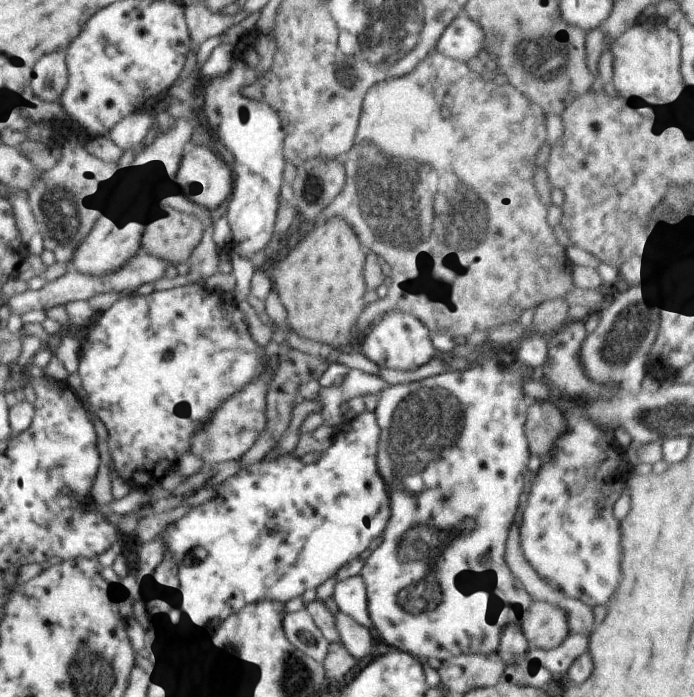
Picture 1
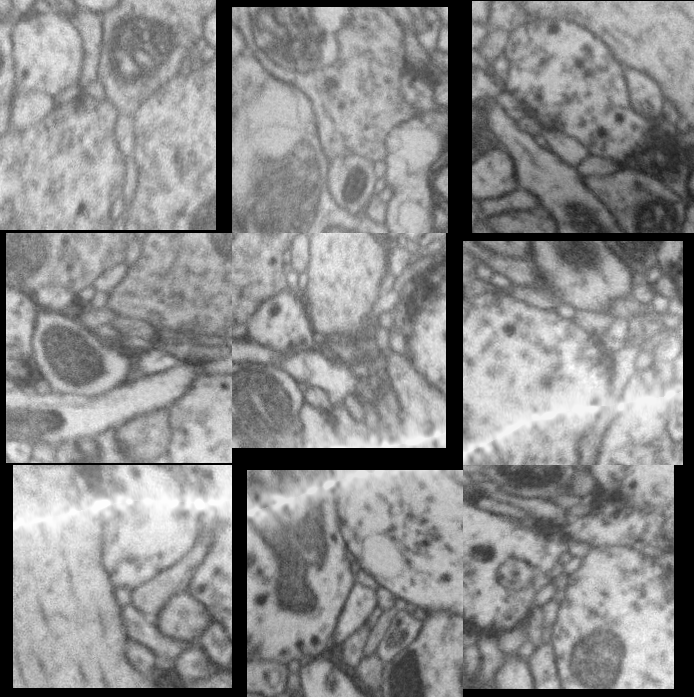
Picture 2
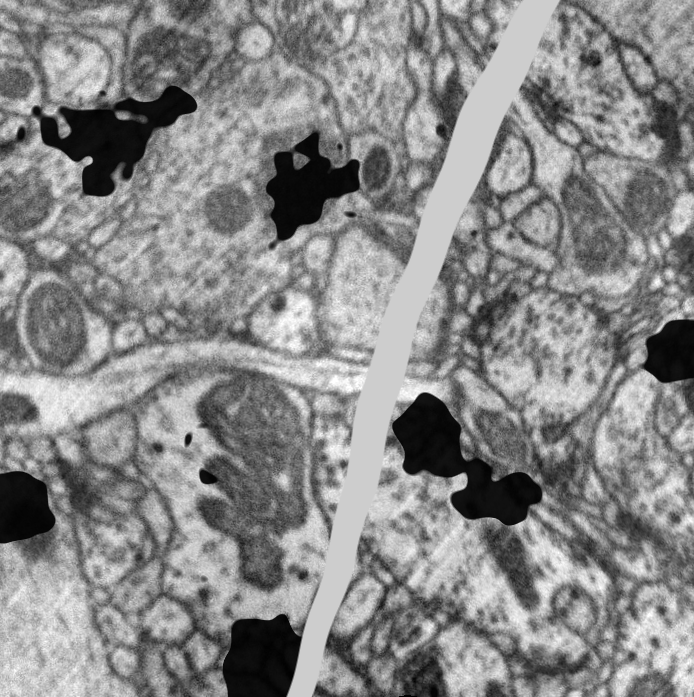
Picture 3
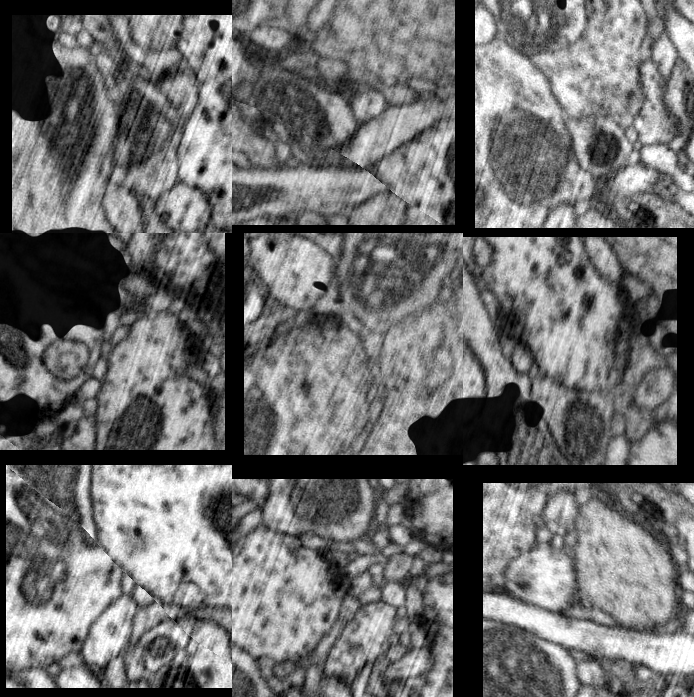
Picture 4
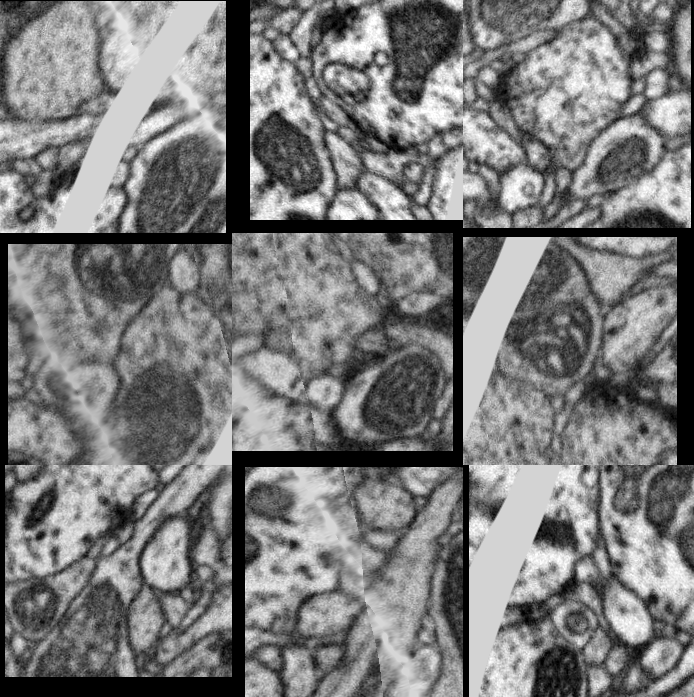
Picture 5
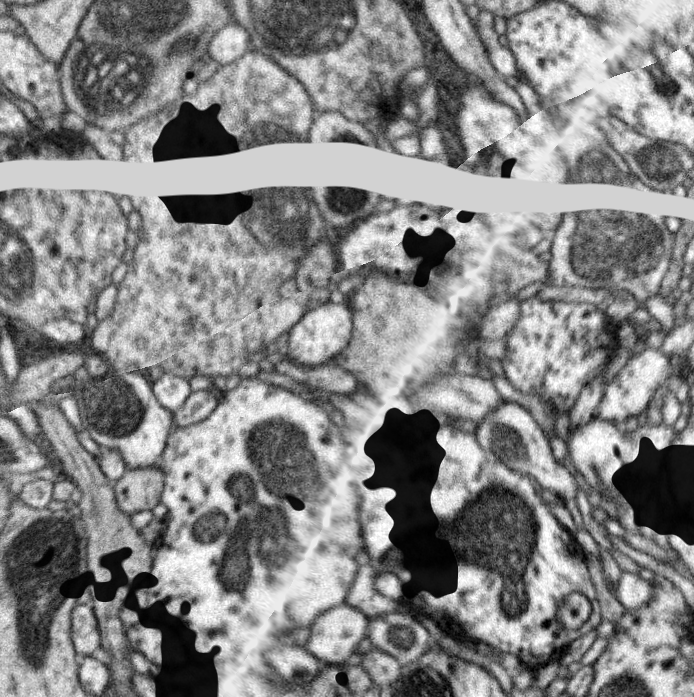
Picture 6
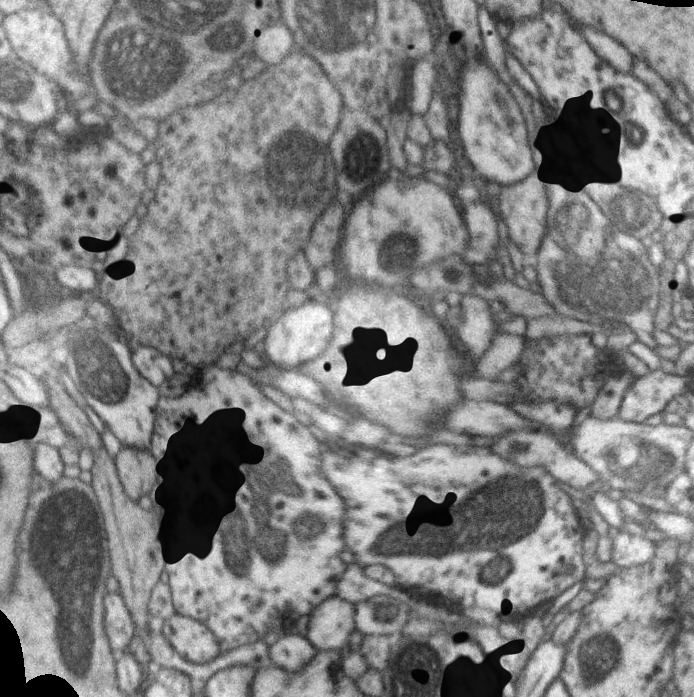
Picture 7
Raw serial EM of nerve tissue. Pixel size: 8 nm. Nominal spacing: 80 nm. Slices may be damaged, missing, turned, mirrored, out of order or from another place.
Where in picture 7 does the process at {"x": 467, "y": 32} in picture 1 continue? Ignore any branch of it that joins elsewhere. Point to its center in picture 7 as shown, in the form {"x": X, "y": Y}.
{"x": 276, "y": 43}

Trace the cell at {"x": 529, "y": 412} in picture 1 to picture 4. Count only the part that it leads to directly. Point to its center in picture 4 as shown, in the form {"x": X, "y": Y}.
{"x": 159, "y": 26}

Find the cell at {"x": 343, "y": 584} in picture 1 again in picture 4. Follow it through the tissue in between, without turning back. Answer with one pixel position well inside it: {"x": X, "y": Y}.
{"x": 110, "y": 636}

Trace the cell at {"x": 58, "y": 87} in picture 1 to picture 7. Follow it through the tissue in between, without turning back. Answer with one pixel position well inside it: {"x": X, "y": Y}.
{"x": 608, "y": 50}

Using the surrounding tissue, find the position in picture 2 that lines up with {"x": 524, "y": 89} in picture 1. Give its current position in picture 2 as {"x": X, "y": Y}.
{"x": 158, "y": 80}

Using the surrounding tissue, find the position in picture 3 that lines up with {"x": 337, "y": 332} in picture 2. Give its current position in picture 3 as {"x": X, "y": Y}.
{"x": 355, "y": 339}

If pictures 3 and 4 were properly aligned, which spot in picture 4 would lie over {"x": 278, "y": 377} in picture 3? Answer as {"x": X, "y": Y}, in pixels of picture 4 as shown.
{"x": 538, "y": 632}

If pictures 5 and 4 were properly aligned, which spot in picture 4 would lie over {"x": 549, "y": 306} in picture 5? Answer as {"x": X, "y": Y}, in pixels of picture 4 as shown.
{"x": 396, "y": 240}

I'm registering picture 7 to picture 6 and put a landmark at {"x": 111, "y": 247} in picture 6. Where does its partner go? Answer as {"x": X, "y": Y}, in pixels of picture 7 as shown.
{"x": 123, "y": 201}

